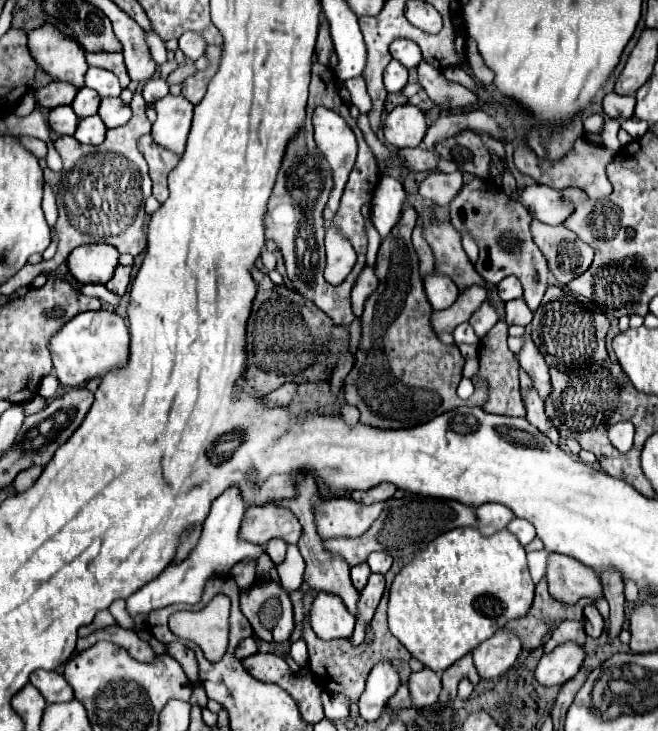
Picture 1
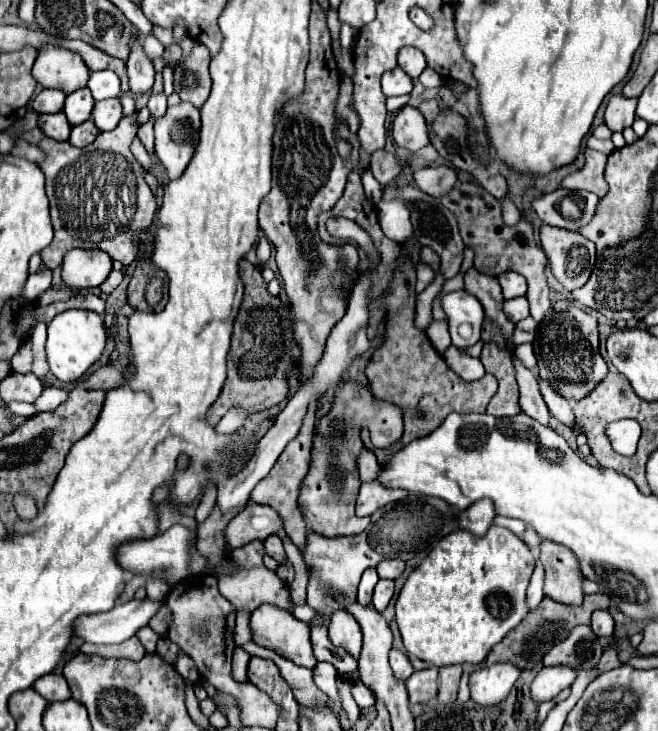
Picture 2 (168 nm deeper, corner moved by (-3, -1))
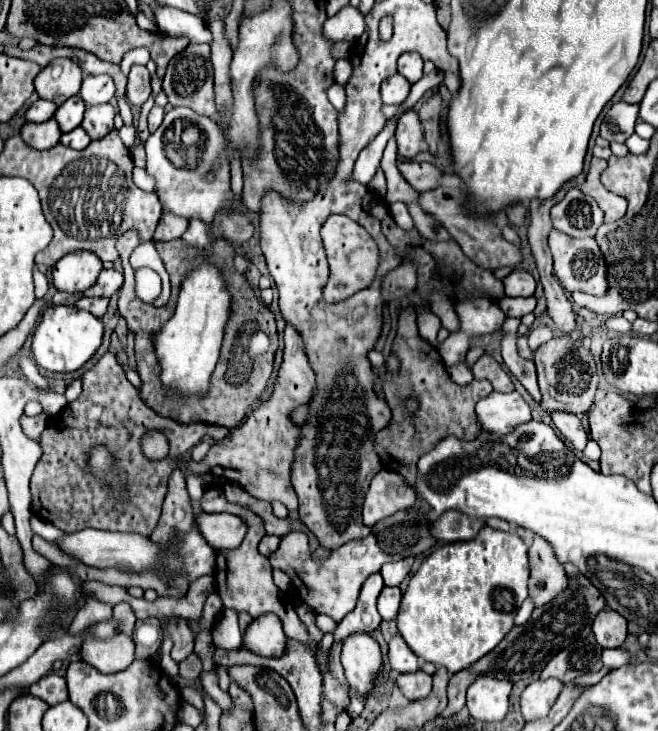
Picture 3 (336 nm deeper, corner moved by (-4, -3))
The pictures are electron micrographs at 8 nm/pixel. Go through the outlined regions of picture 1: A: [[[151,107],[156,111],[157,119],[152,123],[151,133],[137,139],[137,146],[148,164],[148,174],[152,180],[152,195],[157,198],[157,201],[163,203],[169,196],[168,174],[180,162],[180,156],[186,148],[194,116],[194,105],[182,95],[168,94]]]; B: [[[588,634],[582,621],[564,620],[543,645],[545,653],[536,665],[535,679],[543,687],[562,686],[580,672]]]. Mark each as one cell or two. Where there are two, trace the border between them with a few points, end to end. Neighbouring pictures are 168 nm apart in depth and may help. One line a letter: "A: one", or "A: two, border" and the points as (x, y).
A: two, border (150, 133), (151, 138), (159, 146), (165, 147), (179, 157)
B: two, border (583, 647), (574, 642), (565, 642), (545, 653)

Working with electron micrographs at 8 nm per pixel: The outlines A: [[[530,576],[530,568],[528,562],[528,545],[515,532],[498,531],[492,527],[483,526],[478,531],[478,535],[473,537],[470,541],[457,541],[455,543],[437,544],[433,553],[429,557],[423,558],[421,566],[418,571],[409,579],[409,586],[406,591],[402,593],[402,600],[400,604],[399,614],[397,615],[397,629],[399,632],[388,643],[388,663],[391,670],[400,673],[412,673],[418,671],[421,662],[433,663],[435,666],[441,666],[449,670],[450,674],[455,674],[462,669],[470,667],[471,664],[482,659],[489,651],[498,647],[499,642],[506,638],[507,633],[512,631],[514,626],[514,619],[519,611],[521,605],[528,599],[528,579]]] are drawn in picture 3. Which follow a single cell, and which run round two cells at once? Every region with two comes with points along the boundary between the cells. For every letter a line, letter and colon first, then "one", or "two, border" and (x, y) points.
A: two, border (398, 632), (410, 650), (421, 661)

